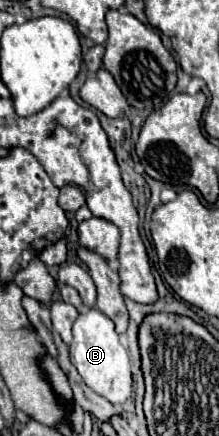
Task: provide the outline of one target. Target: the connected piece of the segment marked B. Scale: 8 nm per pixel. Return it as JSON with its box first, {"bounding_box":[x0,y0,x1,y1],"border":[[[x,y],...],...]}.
{"bounding_box":[71,308,133,404],"border":[[[91,308],[87,312],[81,312],[79,318],[75,320],[73,342],[71,342],[71,362],[77,368],[83,382],[99,396],[107,398],[113,404],[123,404],[125,400],[129,400],[133,392],[129,352],[125,346],[121,346],[121,340],[115,332],[115,324],[101,310]]]}

